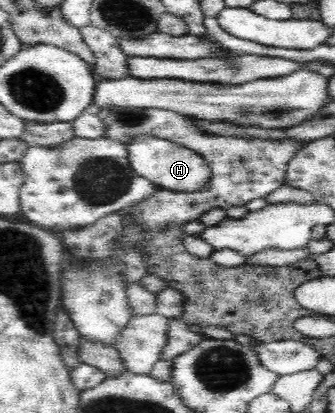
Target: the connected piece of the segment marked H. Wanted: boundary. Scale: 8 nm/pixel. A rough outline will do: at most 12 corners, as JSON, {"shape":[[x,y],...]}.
{"shape":[[157,138],[128,144],[130,164],[170,193],[213,187],[196,151]]}

